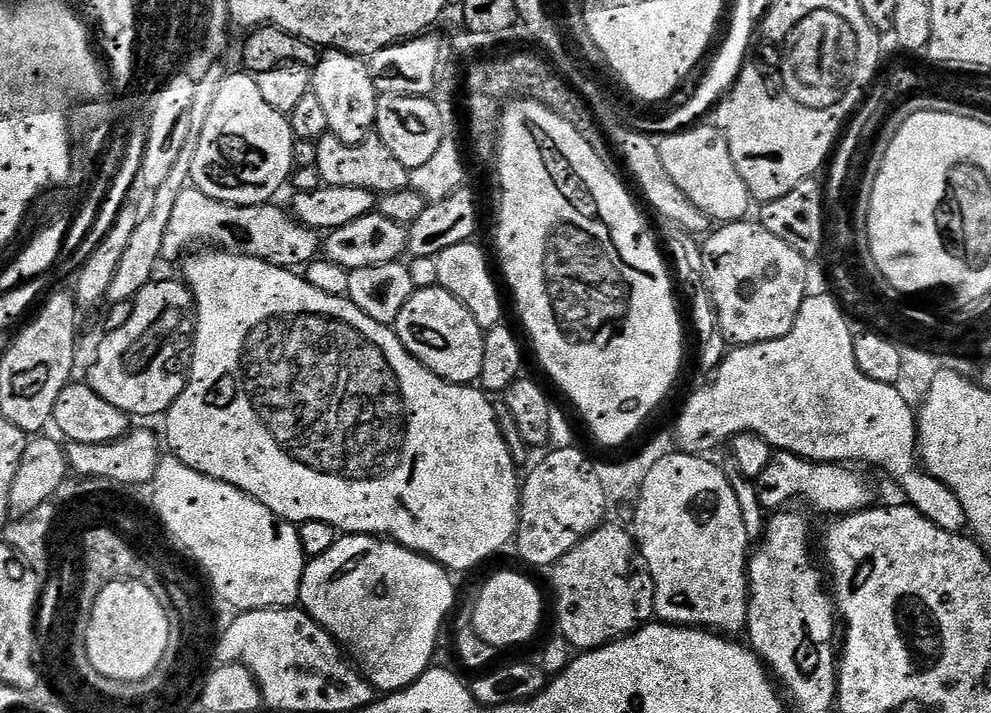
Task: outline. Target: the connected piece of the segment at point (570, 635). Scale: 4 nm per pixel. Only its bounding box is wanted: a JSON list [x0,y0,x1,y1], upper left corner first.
[551,522,656,650]

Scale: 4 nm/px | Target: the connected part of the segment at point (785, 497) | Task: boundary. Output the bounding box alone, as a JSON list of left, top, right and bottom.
[756,450,877,518]

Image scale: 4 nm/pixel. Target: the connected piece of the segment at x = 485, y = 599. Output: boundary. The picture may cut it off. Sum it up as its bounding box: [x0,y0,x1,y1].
[470,572,544,648]

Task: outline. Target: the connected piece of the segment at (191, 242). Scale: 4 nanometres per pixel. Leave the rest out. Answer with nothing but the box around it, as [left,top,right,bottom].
[161,186,321,269]

